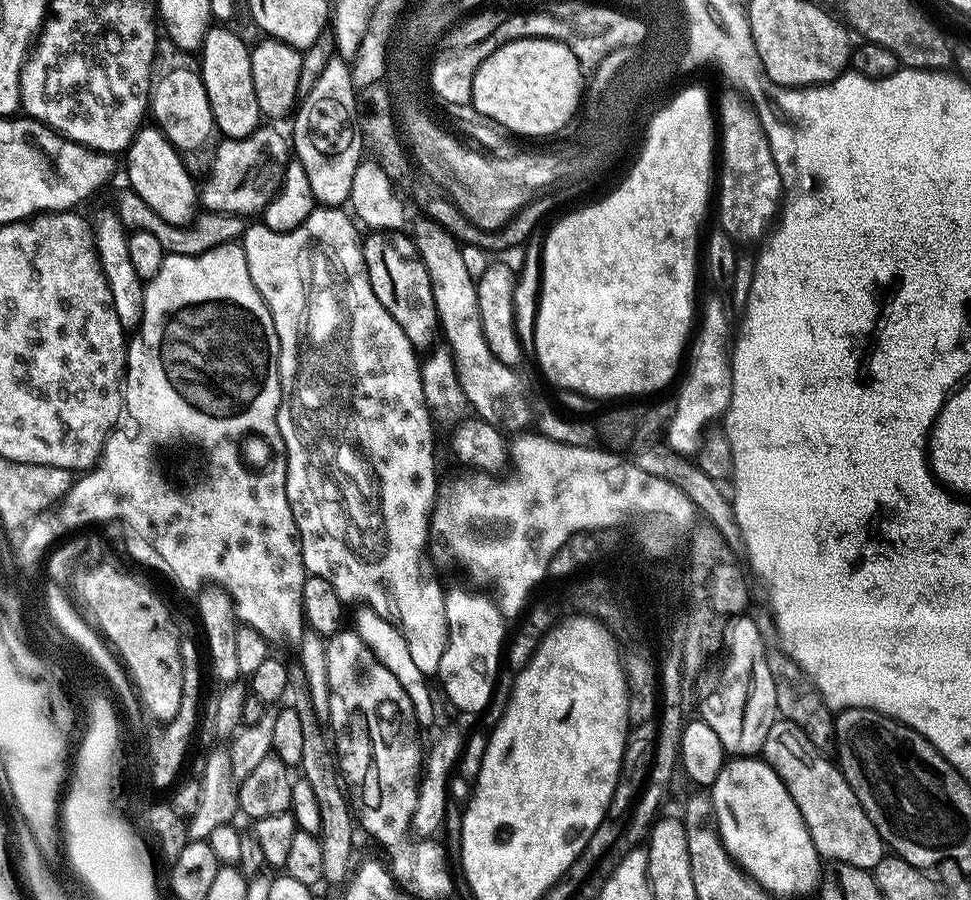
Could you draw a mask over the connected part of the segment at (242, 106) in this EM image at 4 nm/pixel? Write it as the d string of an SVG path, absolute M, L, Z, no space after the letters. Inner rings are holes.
M213 26L206 34L198 59L200 59L198 71L206 86L206 98L210 98L210 110L214 114L217 133L229 140L241 140L251 136L257 128L261 127L262 117L258 110L258 98L254 94L254 74L250 70L252 53L249 45L244 45L243 38L238 33L231 32L228 26Z

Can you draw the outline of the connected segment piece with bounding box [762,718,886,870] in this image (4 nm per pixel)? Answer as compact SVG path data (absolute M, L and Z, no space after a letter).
M778 718L774 726L770 726L770 734L766 734L762 759L778 778L782 778L782 786L786 786L790 798L794 798L794 806L798 806L798 814L802 814L802 822L806 822L806 830L821 858L837 864L876 869L886 855L884 839L878 834L874 822L870 822L839 767L815 748L798 725Z

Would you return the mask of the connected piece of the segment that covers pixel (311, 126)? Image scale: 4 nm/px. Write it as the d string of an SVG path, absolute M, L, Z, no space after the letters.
M333 58L322 70L314 88L299 101L295 109L294 119L291 121L293 124L292 132L290 131L290 148L294 153L294 159L300 163L302 170L306 170L306 179L310 182L310 190L314 190L317 205L338 208L349 203L355 171L362 163L362 157L356 153L356 143L362 139L356 104L358 105L358 97L353 88L349 61Z

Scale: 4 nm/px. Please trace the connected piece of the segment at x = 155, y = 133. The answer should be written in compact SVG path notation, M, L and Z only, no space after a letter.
M155 126L141 127L136 139L126 149L127 156L131 191L137 192L142 202L146 202L146 206L150 206L150 210L157 212L166 222L190 225L198 212L198 188L192 185L193 173L164 133Z

